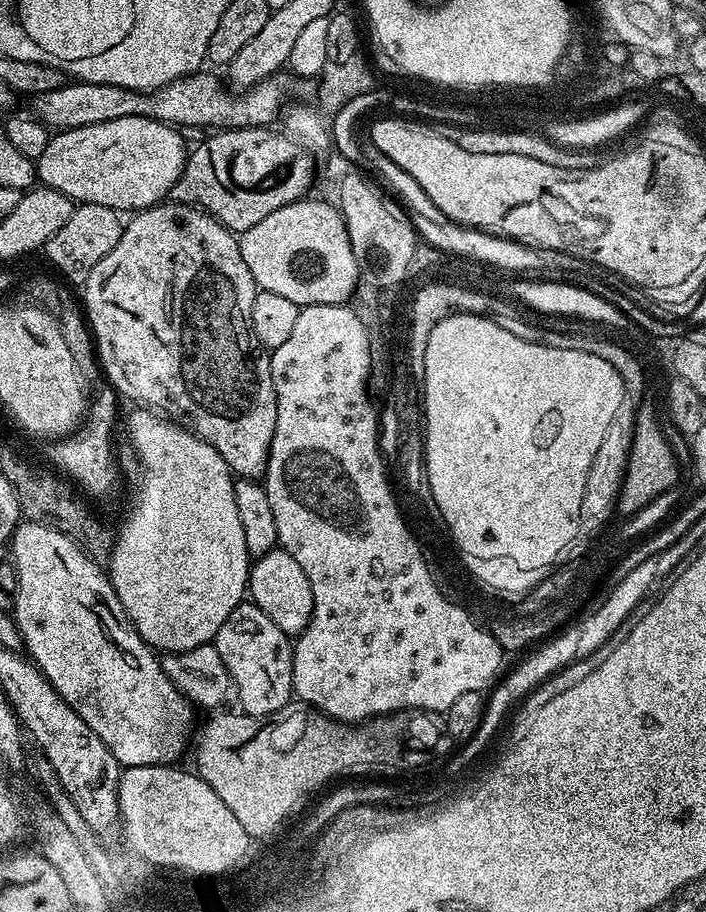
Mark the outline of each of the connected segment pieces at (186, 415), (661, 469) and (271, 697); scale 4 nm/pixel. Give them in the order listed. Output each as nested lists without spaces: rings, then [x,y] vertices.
[[[161,202],[153,208],[145,208],[143,212],[135,213],[129,220],[132,221],[124,224],[124,233],[120,236],[118,246],[114,246],[114,250],[110,250],[110,254],[106,254],[106,258],[102,258],[102,262],[98,262],[94,270],[90,270],[82,285],[84,308],[88,311],[86,324],[94,337],[99,367],[101,369],[104,367],[109,382],[126,399],[133,400],[131,402],[133,405],[143,406],[172,418],[179,418],[207,444],[214,446],[218,454],[222,454],[222,458],[237,477],[260,480],[268,471],[268,451],[274,438],[278,406],[274,394],[269,353],[256,341],[256,336],[252,333],[250,309],[254,306],[258,289],[246,262],[242,262],[239,239],[228,227],[217,222],[215,216],[190,204]]]
[[[642,404],[640,409],[636,411],[630,458],[626,466],[620,497],[616,500],[616,512],[619,515],[622,514],[621,517],[624,518],[650,506],[650,502],[654,502],[654,498],[673,491],[677,487],[676,483],[680,480],[680,464],[676,461],[676,452],[672,449],[667,434],[664,433],[661,417],[652,420],[653,413],[648,412],[648,408]]]
[[[242,602],[222,622],[214,641],[218,654],[228,671],[234,689],[234,700],[240,703],[239,711],[245,716],[272,716],[293,699],[292,650],[293,641],[274,626],[262,610],[251,602]]]

